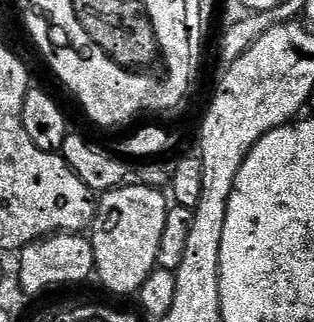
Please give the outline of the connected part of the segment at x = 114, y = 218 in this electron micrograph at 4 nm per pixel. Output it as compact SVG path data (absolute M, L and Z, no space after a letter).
M129 184L99 195L96 219L90 227L90 241L96 261L95 277L100 277L101 284L110 293L135 295L157 269L158 248L162 244L169 209L169 195L154 186Z

